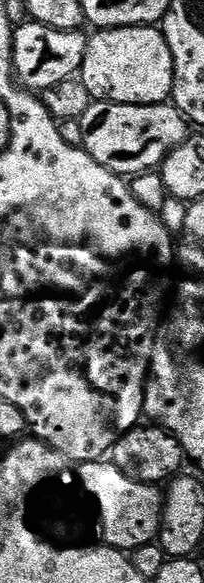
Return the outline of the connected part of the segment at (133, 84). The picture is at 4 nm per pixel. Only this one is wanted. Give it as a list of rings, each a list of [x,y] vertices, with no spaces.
[[[153,25],[143,27],[110,27],[88,36],[87,53],[83,57],[79,77],[87,85],[87,93],[102,103],[126,103],[127,105],[151,105],[164,103],[173,94],[173,58],[165,40],[164,30]]]

